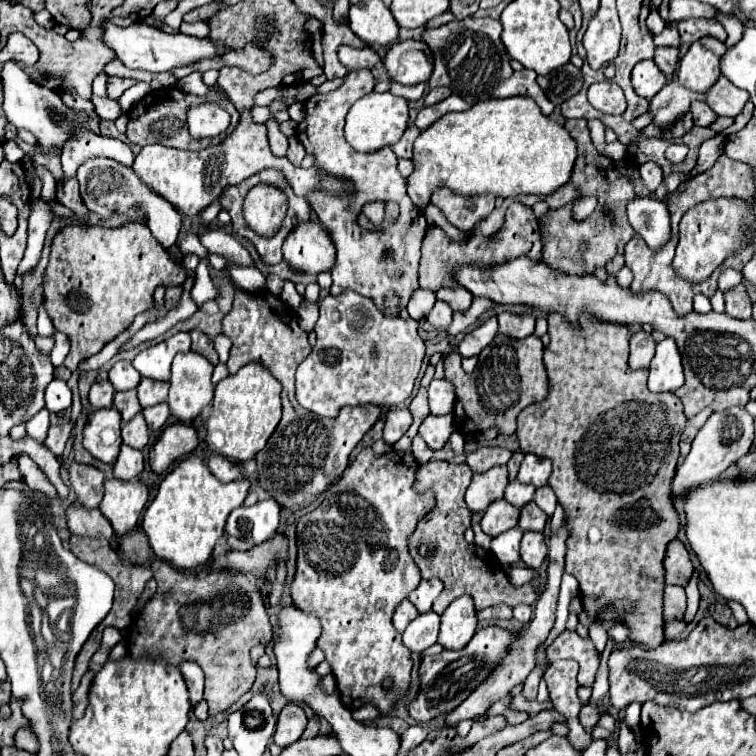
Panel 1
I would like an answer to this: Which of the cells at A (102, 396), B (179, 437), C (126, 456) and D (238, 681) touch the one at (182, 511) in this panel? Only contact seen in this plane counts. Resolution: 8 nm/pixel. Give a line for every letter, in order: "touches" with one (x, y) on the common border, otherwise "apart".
A: apart
B: touches (179, 459)
C: apart
D: touches (173, 565)

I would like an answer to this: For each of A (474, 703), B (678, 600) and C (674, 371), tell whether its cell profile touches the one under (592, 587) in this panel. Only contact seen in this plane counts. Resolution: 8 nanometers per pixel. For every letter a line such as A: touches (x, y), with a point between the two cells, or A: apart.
A: touches (566, 546)
B: touches (662, 604)
C: touches (652, 390)

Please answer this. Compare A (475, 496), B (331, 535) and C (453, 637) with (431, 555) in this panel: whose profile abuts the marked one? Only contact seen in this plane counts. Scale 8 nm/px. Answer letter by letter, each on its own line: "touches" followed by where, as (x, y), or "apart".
A: touches (464, 495)
B: touches (420, 520)
C: touches (458, 598)

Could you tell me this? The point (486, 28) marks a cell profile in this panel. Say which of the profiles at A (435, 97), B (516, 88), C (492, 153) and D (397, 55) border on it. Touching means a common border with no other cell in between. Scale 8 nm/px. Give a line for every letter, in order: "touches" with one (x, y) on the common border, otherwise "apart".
A: touches (445, 86)
B: touches (500, 82)
C: touches (481, 100)
D: touches (431, 58)

